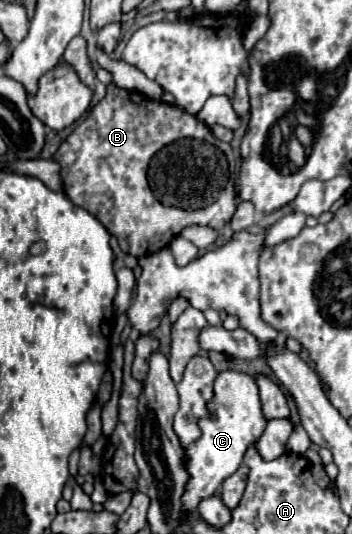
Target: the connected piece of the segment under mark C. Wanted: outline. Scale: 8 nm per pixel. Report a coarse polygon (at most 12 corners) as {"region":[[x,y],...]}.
{"region":[[222,371],[202,437],[186,447],[184,511],[242,463],[266,429],[256,381]]}

